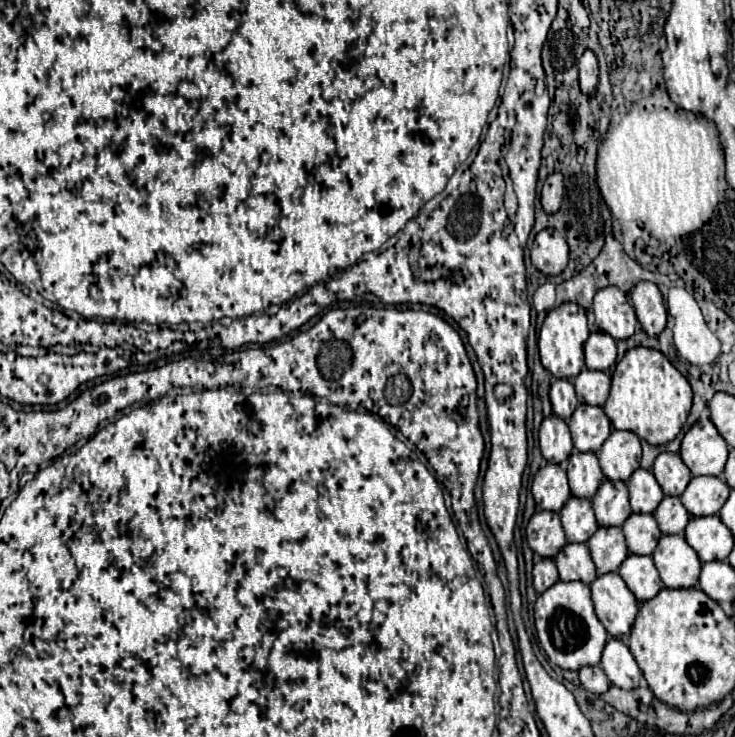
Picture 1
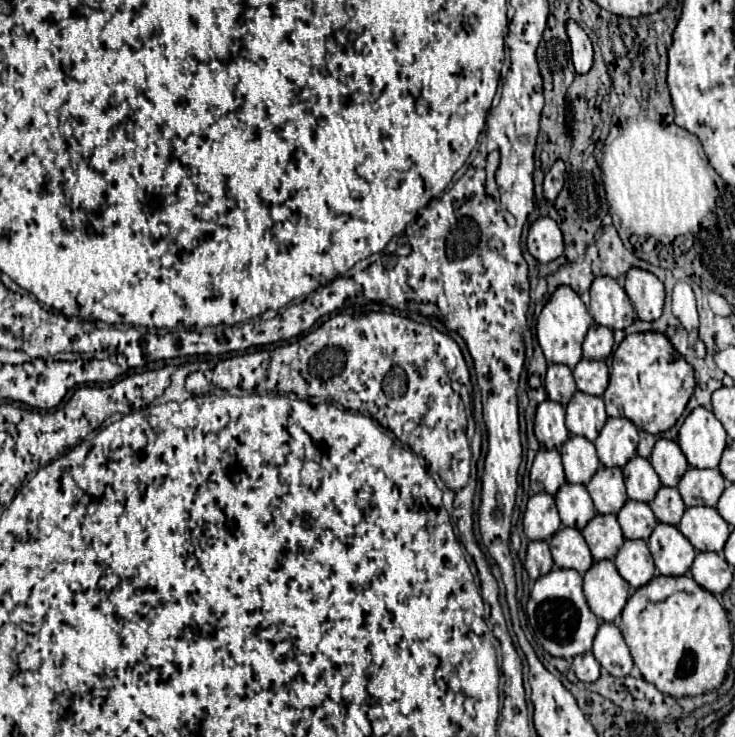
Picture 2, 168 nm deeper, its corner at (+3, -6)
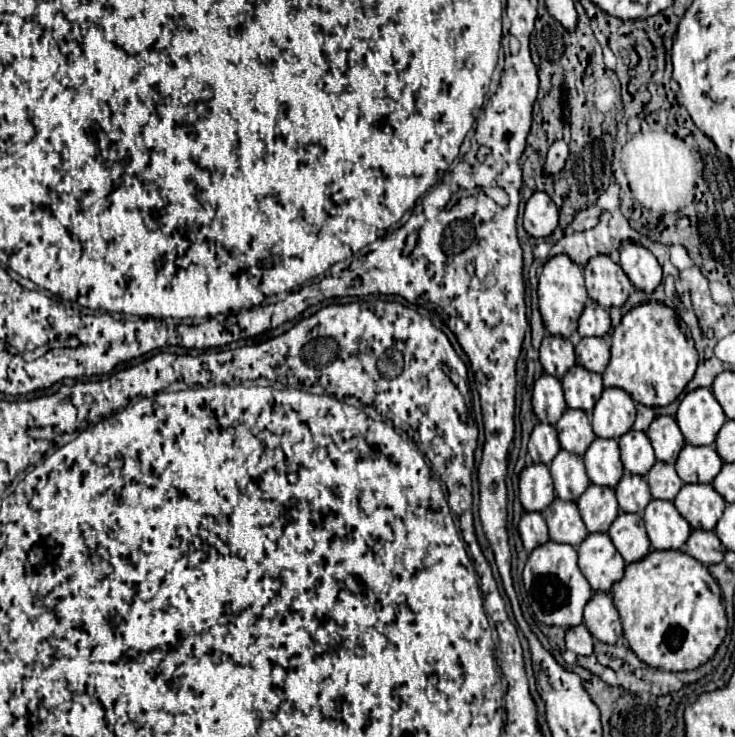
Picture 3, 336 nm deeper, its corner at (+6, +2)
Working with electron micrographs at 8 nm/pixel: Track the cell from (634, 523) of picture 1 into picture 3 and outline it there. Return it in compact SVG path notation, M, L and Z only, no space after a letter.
M629 472L623 474L615 492L617 492L619 510L623 510L623 512L643 514L645 506L651 500L651 492L649 492L649 484L647 484L645 476L637 476L637 474L629 474Z

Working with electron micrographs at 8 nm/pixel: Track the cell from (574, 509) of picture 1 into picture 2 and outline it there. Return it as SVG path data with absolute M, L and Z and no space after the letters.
M564 484L554 498L556 498L556 508L560 512L562 526L566 528L584 530L588 520L596 516L592 498L586 492L586 488L580 484Z

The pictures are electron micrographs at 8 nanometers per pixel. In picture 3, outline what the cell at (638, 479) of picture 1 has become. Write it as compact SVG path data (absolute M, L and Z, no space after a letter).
M639 430L625 432L625 436L619 438L619 448L621 448L621 462L625 470L631 474L645 476L657 460L647 434Z

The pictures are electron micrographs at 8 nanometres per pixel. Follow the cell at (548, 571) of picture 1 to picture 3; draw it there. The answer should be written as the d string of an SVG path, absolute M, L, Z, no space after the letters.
M525 512L519 522L519 534L527 552L533 552L533 548L545 544L549 540L549 534L547 534L547 524L545 524L543 514Z

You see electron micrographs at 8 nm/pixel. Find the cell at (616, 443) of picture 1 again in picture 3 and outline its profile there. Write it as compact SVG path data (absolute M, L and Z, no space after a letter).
M603 388L601 400L597 400L593 412L591 412L591 426L595 436L599 438L619 438L627 430L631 430L635 422L635 402L623 388Z

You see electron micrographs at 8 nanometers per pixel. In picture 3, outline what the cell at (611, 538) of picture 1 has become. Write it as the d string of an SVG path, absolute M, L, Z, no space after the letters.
M589 484L589 488L579 496L577 506L589 532L607 532L619 514L615 490L597 484Z

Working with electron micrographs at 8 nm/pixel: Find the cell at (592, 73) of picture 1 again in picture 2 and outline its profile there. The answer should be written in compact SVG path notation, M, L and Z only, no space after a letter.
M572 20L568 22L566 30L568 30L568 36L570 36L570 44L572 44L572 62L574 62L576 72L580 76L582 74L588 74L590 68L592 68L592 64L594 64L592 42L586 36L586 32L578 24L574 24Z

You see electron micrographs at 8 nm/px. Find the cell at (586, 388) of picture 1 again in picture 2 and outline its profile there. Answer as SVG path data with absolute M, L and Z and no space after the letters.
M580 360L574 368L576 388L590 396L602 396L608 388L608 366L606 362Z

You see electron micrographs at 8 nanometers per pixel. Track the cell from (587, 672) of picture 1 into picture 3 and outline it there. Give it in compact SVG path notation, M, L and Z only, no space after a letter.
M579 624L577 628L565 630L565 644L569 650L573 650L579 656L589 656L593 652L593 636L585 628L585 624Z

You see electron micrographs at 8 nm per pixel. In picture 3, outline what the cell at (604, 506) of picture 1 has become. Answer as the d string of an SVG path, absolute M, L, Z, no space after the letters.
M595 438L583 454L587 476L593 484L615 488L623 476L623 464L619 460L617 440Z

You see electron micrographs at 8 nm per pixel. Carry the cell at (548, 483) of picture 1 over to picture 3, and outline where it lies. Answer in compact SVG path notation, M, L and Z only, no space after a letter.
M537 424L529 438L529 458L533 462L545 462L551 464L553 456L561 450L557 440L557 430L553 424Z

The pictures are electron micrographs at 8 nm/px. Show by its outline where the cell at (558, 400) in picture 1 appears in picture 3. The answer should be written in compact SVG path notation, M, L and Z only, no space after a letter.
M545 336L541 342L541 364L547 374L563 378L563 374L575 366L573 342L563 336Z

